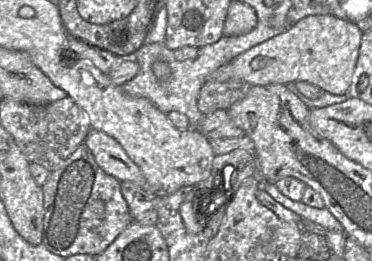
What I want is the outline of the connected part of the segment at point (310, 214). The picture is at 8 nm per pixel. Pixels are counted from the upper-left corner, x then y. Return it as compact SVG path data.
M261 182L260 187L264 189L275 201L298 214L303 220L310 220L322 226L326 231L342 231L343 228L341 224L327 208L315 208L304 204L300 200L291 200L287 196L283 195L274 183Z

